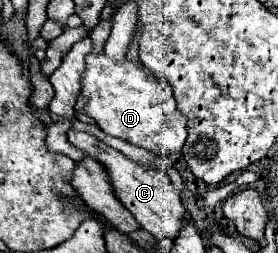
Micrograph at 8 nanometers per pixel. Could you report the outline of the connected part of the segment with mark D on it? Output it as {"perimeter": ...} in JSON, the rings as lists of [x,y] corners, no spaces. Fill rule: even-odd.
{"perimeter":[[[105,53],[97,57],[85,57],[87,69],[83,77],[81,95],[87,97],[85,113],[111,137],[129,141],[131,145],[153,151],[155,155],[171,155],[183,149],[187,129],[183,115],[179,115],[171,85],[161,85],[157,79],[149,79],[131,61],[115,63]]]}

